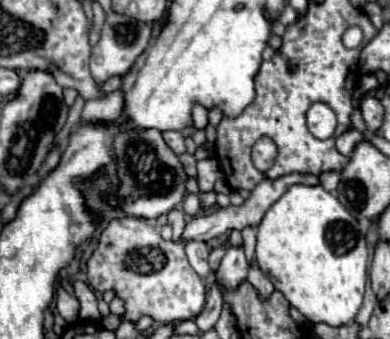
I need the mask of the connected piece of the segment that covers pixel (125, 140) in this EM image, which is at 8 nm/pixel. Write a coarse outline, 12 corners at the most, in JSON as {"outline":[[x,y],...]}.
{"outline":[[160,130],[114,134],[118,188],[104,202],[158,218],[188,176]]}

